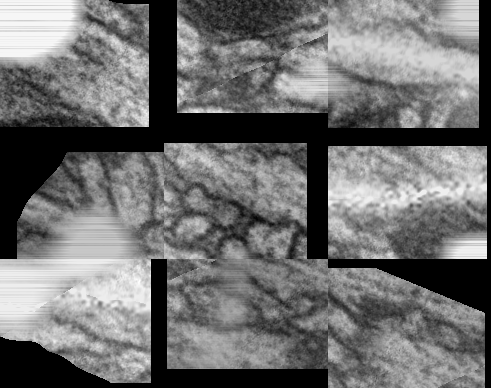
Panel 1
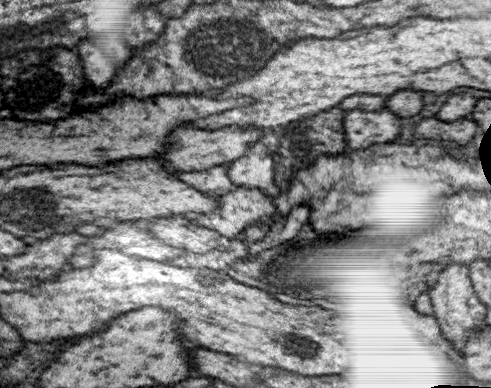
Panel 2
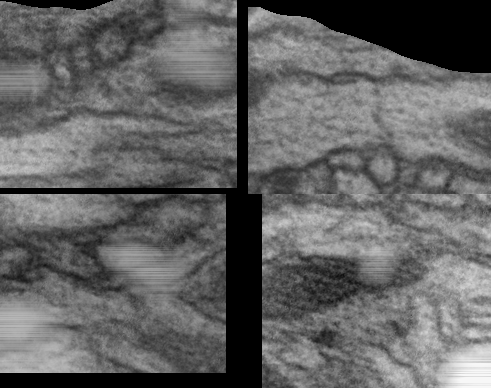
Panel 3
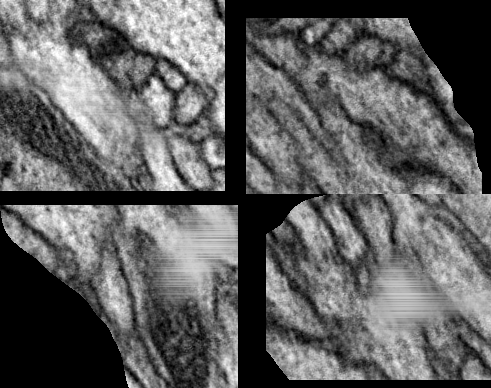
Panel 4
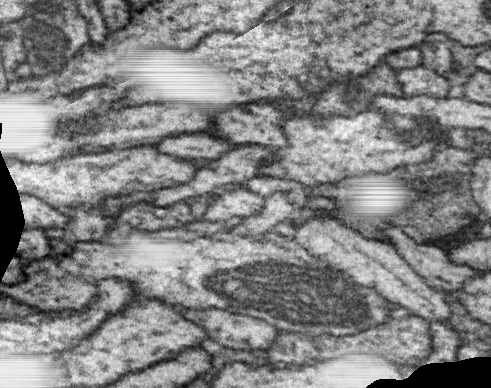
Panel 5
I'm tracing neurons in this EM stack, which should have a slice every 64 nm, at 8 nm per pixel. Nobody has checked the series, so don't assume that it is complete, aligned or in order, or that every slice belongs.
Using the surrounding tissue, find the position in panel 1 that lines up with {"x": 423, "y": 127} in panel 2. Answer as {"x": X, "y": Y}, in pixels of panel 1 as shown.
{"x": 226, "y": 221}

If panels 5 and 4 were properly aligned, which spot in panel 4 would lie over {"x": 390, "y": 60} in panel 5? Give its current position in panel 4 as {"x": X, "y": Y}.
{"x": 162, "y": 63}

